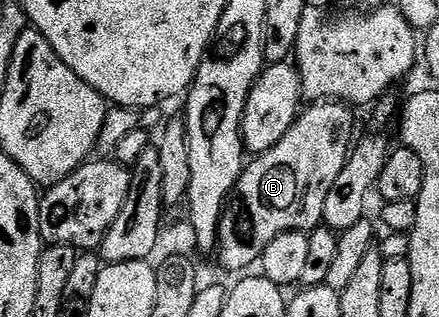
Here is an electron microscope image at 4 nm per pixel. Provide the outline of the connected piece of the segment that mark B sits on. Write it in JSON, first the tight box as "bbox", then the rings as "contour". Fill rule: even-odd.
{"bbox":[218,99,356,269],"contour":[[[327,99],[312,103],[301,112],[296,118],[296,122],[290,127],[290,131],[286,131],[286,135],[282,135],[282,139],[278,139],[278,143],[274,143],[274,147],[270,147],[270,151],[253,156],[251,160],[244,166],[244,174],[238,179],[235,189],[232,190],[230,204],[225,208],[223,215],[220,217],[220,231],[218,234],[218,254],[220,253],[220,261],[228,269],[248,269],[251,265],[255,266],[260,260],[260,256],[266,251],[266,247],[271,243],[279,233],[290,233],[293,231],[311,231],[323,222],[322,206],[326,204],[326,195],[330,195],[330,187],[334,187],[334,179],[338,179],[338,175],[342,175],[342,167],[348,161],[348,154],[354,144],[354,136],[352,132],[356,129],[356,121],[352,118],[353,110],[347,104],[339,101],[329,101]]]}

